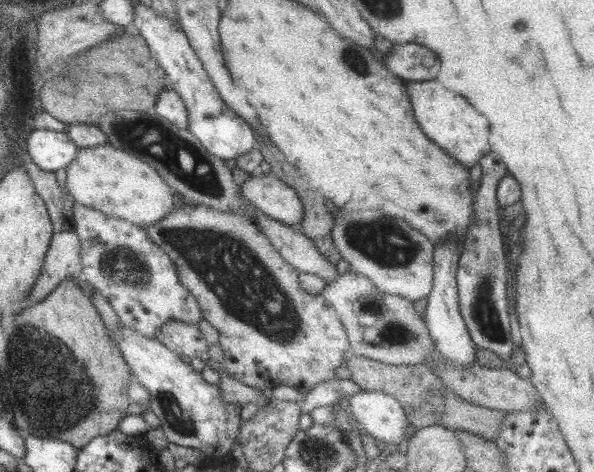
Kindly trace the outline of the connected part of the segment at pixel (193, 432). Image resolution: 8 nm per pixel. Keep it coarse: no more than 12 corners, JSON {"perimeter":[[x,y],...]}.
{"perimeter":[[107,329],[168,442],[225,456],[238,403],[157,339]]}

